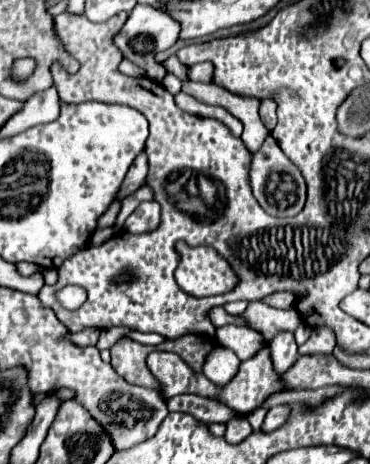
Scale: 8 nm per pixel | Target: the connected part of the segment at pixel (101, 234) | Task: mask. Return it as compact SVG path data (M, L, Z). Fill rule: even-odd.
M100 228L100 230L96 230L96 232L92 234L90 245L98 246L106 242L108 238L112 238L112 236L114 236L114 228Z

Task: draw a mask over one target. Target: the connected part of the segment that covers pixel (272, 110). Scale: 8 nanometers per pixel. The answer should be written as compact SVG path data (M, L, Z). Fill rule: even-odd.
M264 98L260 102L260 120L268 130L276 126L276 102L272 98Z

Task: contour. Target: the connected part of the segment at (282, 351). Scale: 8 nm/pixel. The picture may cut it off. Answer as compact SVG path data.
M284 330L284 334L276 334L276 338L272 338L272 342L268 342L270 350L272 350L272 360L274 360L274 368L278 374L284 374L298 358L298 346L294 342L294 334L288 334Z

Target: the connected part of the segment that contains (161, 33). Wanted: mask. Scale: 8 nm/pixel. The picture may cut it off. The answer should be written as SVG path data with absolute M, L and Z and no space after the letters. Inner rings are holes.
M136 4L134 10L130 12L126 24L120 28L120 32L116 34L114 46L124 54L126 60L134 62L140 68L146 68L148 72L156 72L156 78L164 78L166 74L162 72L162 66L154 60L154 56L162 50L168 50L170 46L176 44L180 34L180 24L176 20L172 20L168 14L162 14L160 10L146 6L146 4Z

